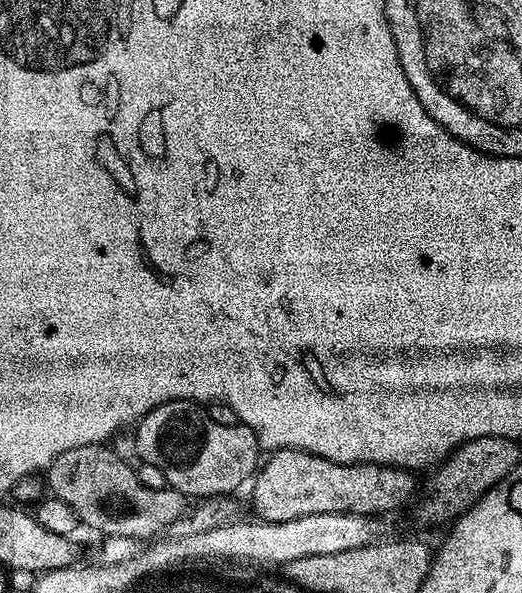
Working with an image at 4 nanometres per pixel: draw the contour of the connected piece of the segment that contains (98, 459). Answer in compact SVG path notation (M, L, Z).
M107 443L74 446L74 450L58 454L46 470L51 495L66 502L78 514L81 525L101 532L101 537L125 536L138 542L159 537L167 524L168 527L175 525L185 515L186 497L173 488L150 490L150 486L142 486L135 467L108 447L112 446Z

